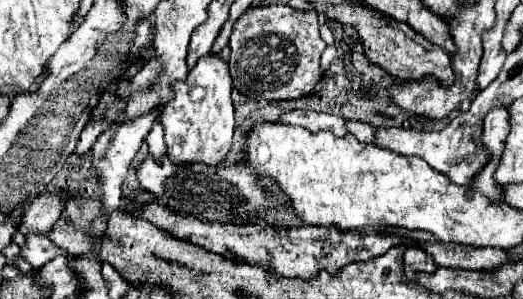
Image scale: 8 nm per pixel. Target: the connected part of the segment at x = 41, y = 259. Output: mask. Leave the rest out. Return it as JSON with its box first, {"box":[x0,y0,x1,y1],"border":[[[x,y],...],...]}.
{"box":[20,235,63,269],"border":[[[26,235],[25,238],[26,246],[21,248],[20,256],[27,260],[34,269],[43,267],[47,261],[63,253],[59,247],[53,247],[47,235]]]}

